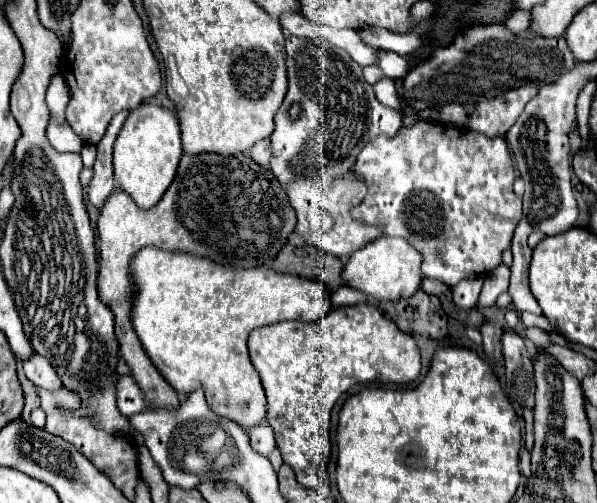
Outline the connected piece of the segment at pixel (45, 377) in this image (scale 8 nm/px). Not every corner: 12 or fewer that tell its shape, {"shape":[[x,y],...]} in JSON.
{"shape":[[43,356],[23,364],[31,384],[59,390],[61,378]]}

